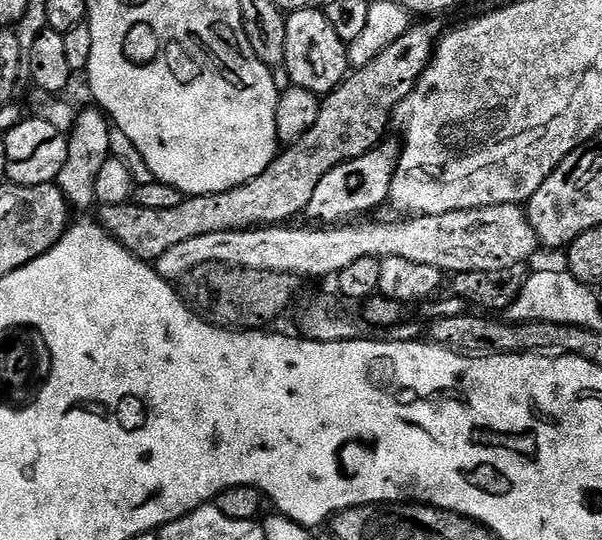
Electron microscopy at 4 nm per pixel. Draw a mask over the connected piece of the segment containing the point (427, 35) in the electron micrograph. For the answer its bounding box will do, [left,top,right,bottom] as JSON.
[98,19,446,263]

